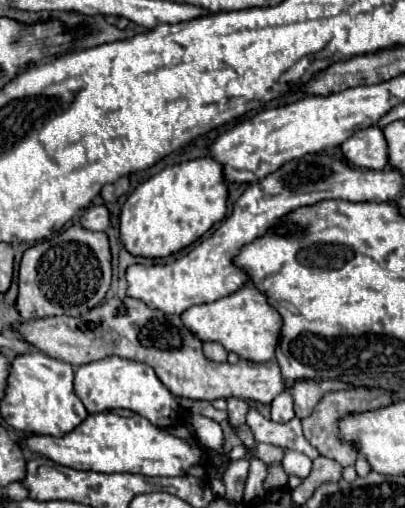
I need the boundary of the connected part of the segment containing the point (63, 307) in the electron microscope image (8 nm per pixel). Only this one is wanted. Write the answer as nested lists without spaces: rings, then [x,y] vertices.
[[[72,225],[56,237],[40,241],[24,251],[18,269],[16,309],[24,321],[52,315],[78,317],[104,299],[112,277],[110,265],[108,235]]]

